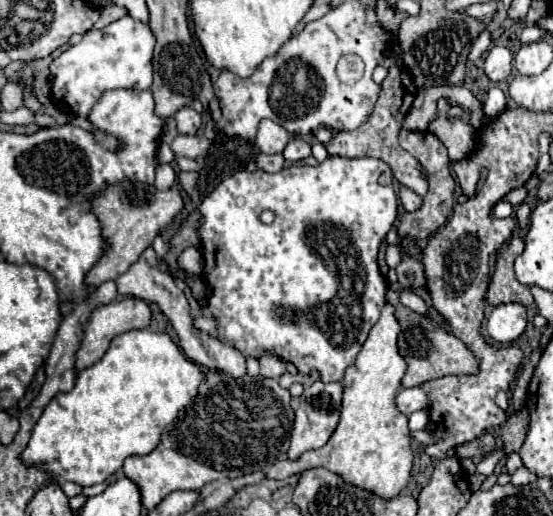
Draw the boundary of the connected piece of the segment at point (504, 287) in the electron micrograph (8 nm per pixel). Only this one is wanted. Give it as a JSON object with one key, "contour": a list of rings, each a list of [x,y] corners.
{"contour":[[[512,237],[506,245],[506,249],[498,255],[496,269],[492,275],[492,281],[486,291],[486,301],[490,305],[502,305],[502,303],[512,303],[518,301],[526,307],[534,307],[532,293],[526,285],[518,283],[514,277],[514,259],[518,253],[522,253],[524,241],[520,237]]]}

